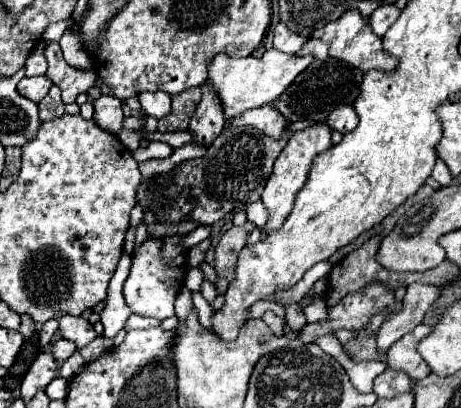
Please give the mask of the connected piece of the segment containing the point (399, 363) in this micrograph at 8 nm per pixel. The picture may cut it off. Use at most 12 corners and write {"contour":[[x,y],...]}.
{"contour":[[419,324],[387,352],[387,368],[403,370],[413,380],[431,370],[417,344],[431,332]]}

